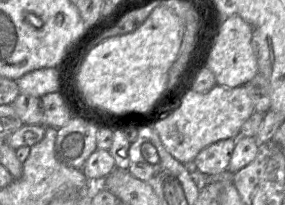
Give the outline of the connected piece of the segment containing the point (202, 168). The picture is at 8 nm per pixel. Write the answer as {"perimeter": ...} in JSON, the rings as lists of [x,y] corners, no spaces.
{"perimeter":[[[225,139],[209,145],[195,157],[195,167],[204,175],[216,175],[224,172],[228,168],[235,144],[235,139]]]}

